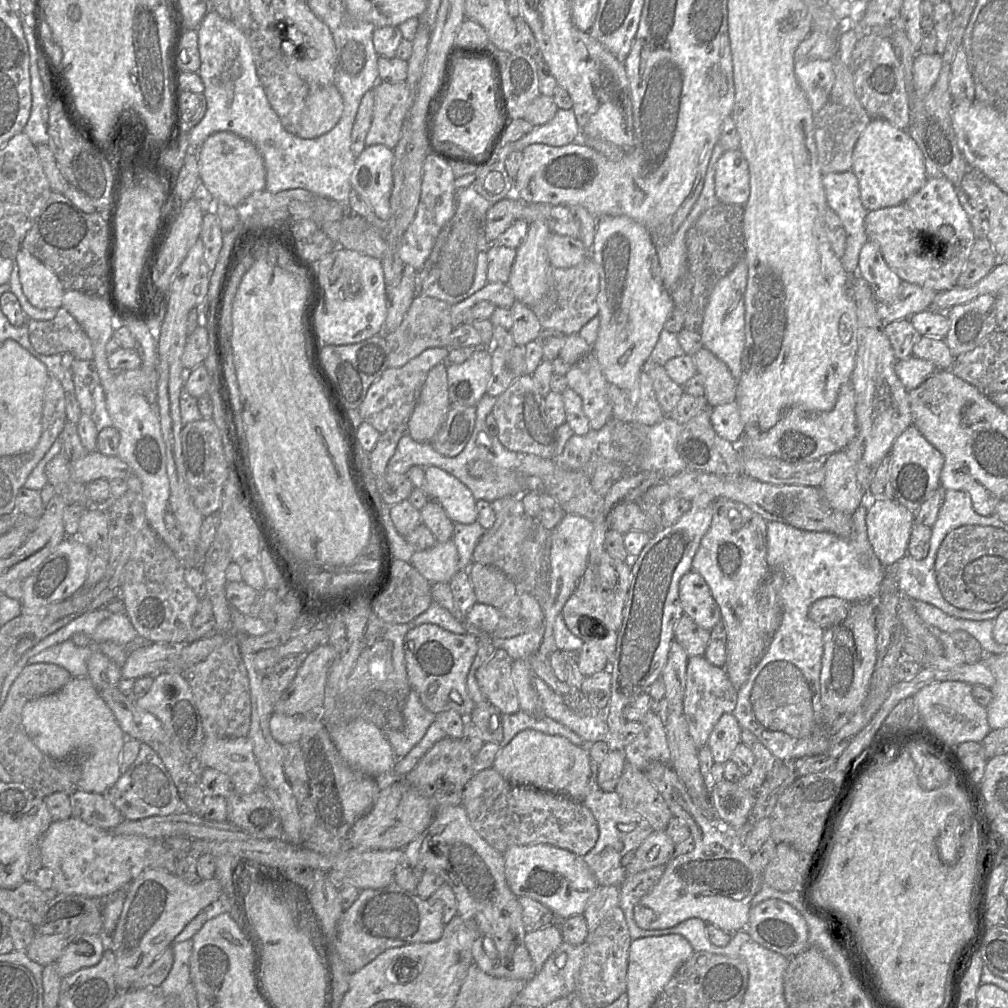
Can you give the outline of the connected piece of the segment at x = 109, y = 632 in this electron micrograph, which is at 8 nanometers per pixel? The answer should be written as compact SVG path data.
M112 613L103 620L91 636L94 644L103 641L113 641L118 644L127 644L138 636L126 613Z

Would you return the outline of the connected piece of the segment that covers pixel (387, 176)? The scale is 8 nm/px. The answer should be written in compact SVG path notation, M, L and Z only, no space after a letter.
M383 144L366 146L357 157L351 175L351 188L369 202L382 221L391 217L389 205L393 187L394 151Z

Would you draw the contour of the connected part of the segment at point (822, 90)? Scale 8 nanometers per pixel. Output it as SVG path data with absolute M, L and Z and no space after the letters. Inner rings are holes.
M799 59L795 62L796 79L814 114L826 104L835 82L832 60Z

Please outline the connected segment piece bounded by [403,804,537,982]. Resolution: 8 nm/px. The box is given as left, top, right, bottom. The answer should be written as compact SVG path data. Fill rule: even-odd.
M462 804L438 806L429 827L403 848L403 853L404 863L408 863L411 867L434 871L451 886L457 900L457 914L461 918L464 920L475 919L477 925L479 925L479 917L488 922L489 938L496 948L495 957L491 957L485 951L482 935L473 941L471 947L473 962L483 972L497 978L519 979L526 982L535 976L537 971L524 942L526 931L522 919L522 908L519 898L513 894L507 884L503 855L476 832Z

